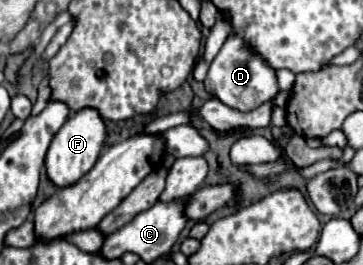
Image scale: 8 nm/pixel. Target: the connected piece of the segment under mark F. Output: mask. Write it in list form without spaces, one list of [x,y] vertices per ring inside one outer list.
[[[85,108],[85,110],[79,110],[73,116],[69,116],[67,122],[61,126],[61,130],[55,134],[55,138],[51,140],[51,146],[47,150],[47,156],[45,156],[47,178],[57,188],[67,188],[67,186],[75,184],[97,162],[99,152],[101,152],[101,148],[105,144],[105,138],[107,138],[105,122],[103,122],[103,118],[99,118],[97,110]]]

